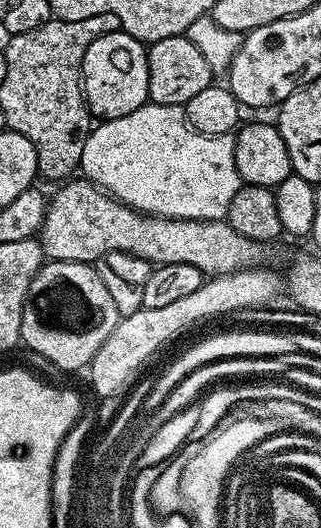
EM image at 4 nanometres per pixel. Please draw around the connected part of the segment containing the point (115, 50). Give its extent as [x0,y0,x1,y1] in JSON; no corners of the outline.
[83,29,149,120]

